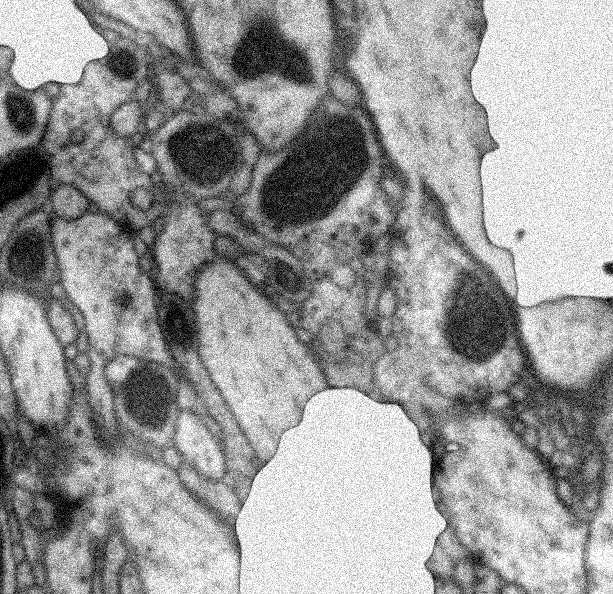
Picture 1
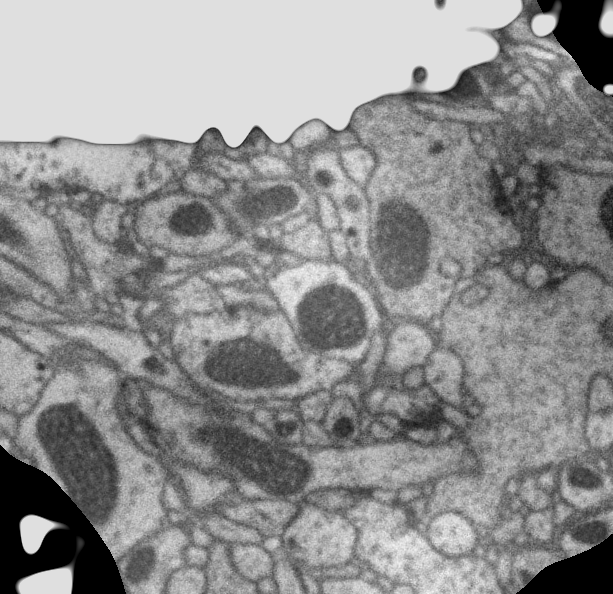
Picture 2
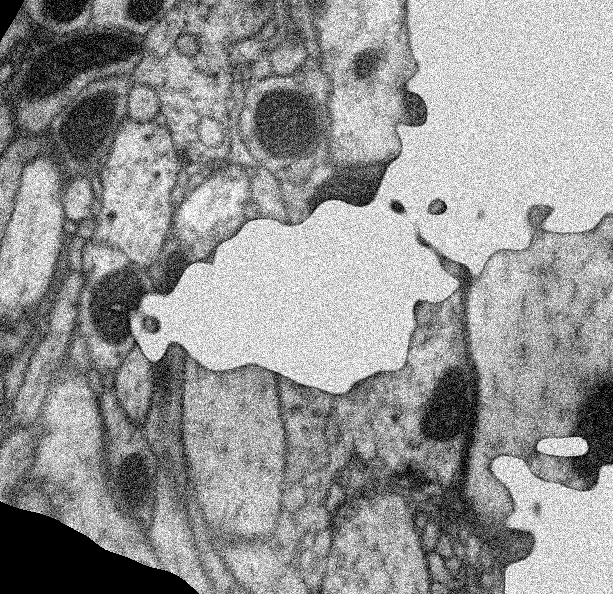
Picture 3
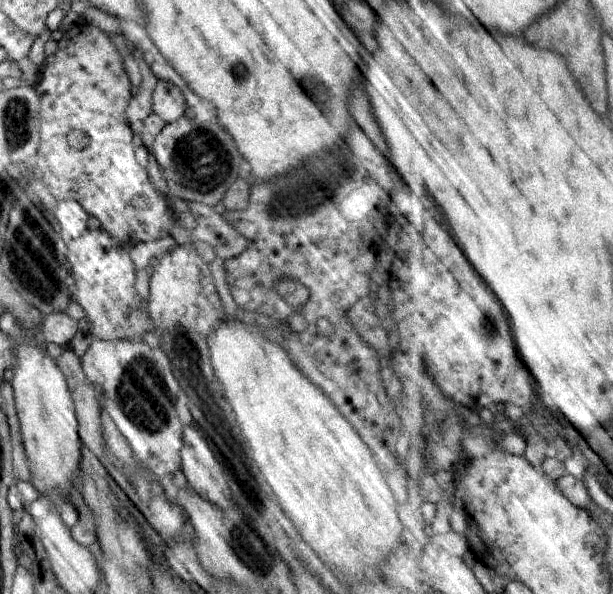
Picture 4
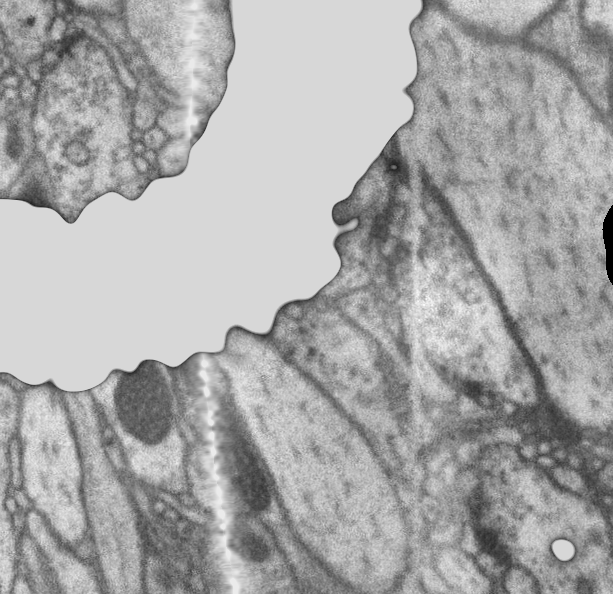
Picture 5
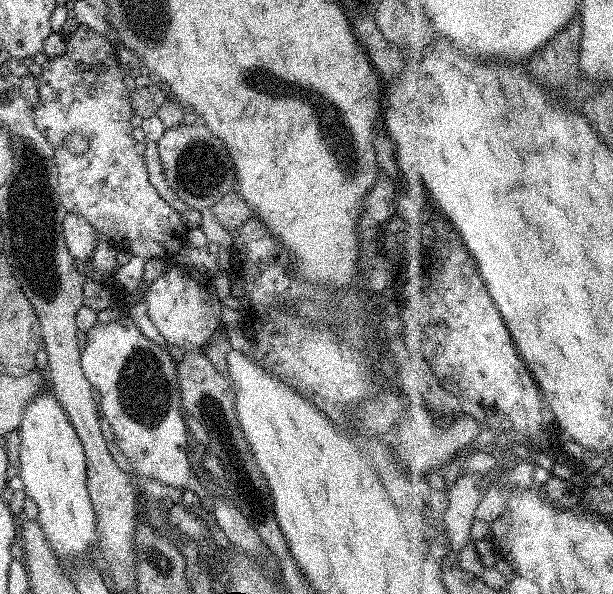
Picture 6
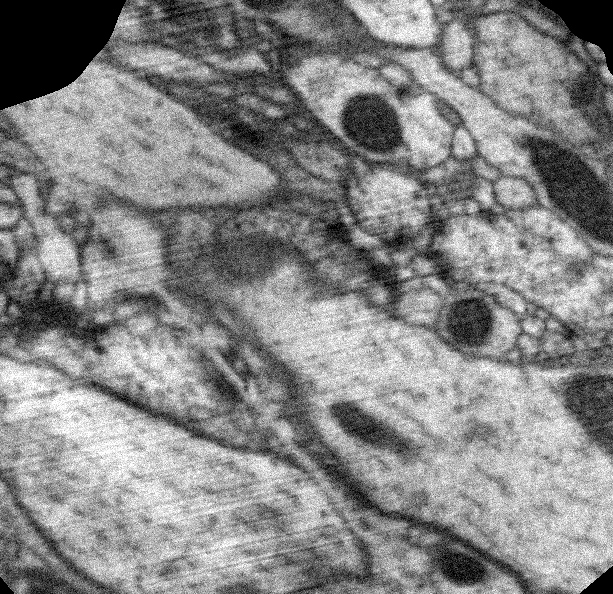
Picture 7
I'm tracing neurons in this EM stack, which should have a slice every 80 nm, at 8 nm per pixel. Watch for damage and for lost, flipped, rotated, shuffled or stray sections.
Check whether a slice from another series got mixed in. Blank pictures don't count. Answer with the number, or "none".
2

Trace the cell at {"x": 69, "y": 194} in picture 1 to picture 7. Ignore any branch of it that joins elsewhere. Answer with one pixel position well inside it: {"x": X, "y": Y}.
{"x": 514, "y": 193}

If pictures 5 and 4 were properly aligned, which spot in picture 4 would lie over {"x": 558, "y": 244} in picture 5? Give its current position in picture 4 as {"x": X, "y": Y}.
{"x": 559, "y": 256}

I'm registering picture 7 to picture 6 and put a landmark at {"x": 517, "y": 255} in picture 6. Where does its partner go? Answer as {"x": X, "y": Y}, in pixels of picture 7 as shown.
{"x": 172, "y": 465}

